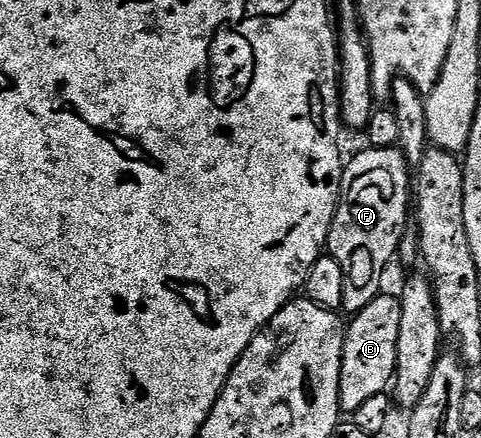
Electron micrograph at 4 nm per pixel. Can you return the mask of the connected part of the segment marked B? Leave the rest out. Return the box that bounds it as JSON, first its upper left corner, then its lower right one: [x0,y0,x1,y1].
[338,294,401,414]

